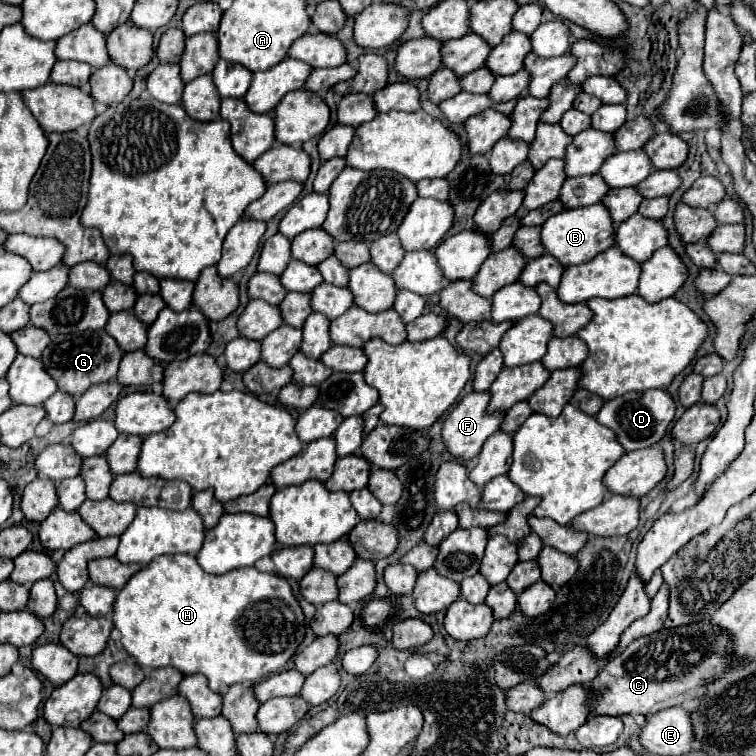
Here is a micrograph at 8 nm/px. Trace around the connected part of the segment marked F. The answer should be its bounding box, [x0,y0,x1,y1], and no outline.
[442,392,504,462]

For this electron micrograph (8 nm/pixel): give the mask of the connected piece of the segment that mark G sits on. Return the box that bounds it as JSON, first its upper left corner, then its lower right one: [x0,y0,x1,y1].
[42,330,122,396]

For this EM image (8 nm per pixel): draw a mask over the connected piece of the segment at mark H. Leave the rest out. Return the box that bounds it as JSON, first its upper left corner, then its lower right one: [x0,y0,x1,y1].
[112,554,306,692]

